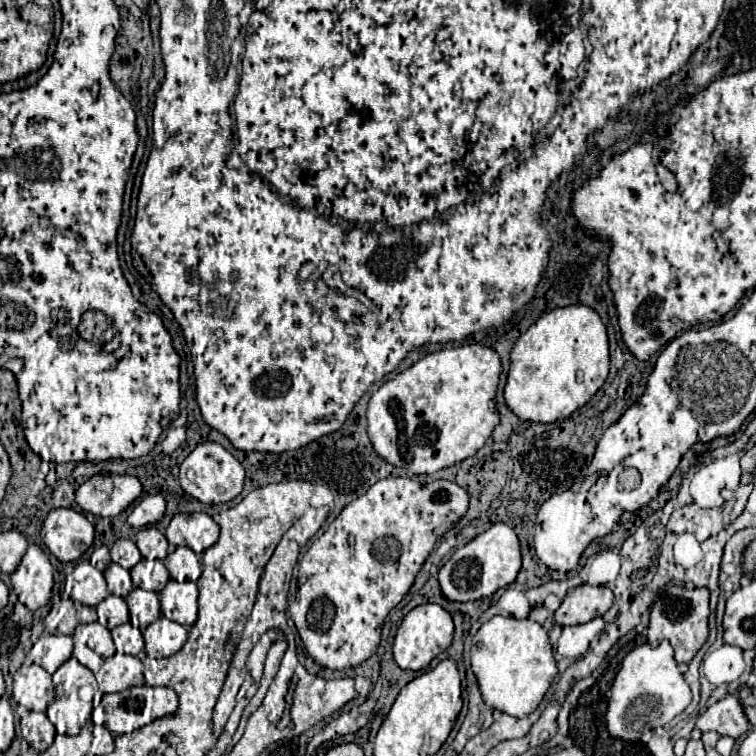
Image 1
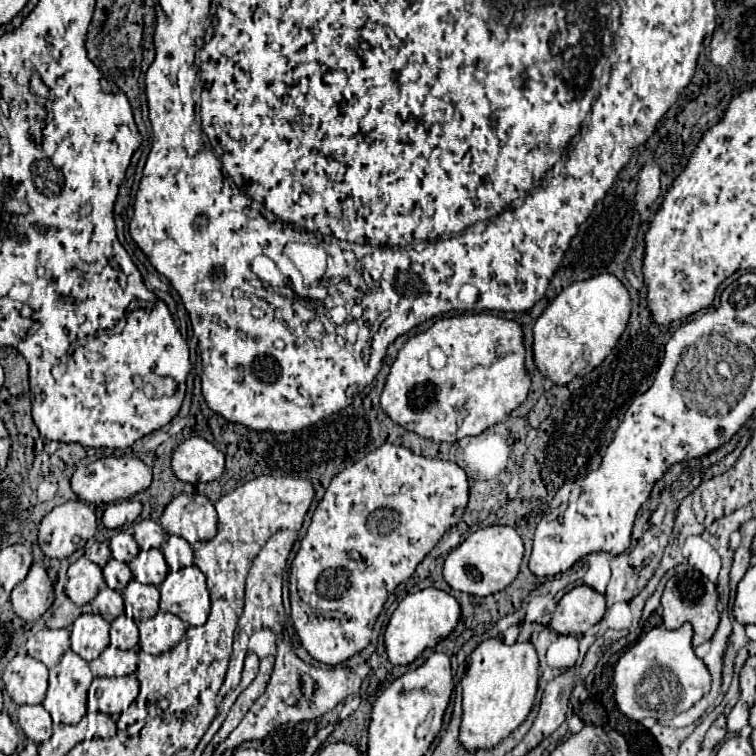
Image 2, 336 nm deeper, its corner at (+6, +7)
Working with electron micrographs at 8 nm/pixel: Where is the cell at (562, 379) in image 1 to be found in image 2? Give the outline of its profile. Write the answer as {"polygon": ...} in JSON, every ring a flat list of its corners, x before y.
{"polygon":[[602,273,584,281,568,285,540,315,534,325,534,361,542,375,552,379,556,385,566,385,574,377,570,367,580,357,580,353,590,355,588,371,598,367,604,357,618,343,630,319,632,299,624,283,612,275]]}

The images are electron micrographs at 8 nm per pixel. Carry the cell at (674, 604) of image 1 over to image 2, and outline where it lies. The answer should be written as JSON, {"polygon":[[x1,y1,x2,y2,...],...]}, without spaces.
{"polygon":[[684,573,684,575,674,575,668,579,666,583,666,589,664,589,664,595,662,595,662,619,664,619,664,625,668,629,678,629,682,627,686,621,692,623,694,627,694,639,692,639,692,645,698,647,702,643,706,643,714,631,718,629,718,623,720,623,720,613,718,613,718,591,716,591,716,585,712,581,708,581,704,575,700,573]]}

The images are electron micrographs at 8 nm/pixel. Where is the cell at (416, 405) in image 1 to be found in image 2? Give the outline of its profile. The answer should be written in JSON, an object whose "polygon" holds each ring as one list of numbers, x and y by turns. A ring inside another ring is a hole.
{"polygon":[[464,313,436,321,424,333,418,333,406,341,398,351,396,361,390,367,380,403,382,409,404,429,418,433,432,441,458,441,468,435,480,435,490,425,506,419,520,403,526,401,530,391,530,375,526,371,524,333,516,321,496,317,492,313],[430,347,442,347,448,355,448,365,440,371,428,365]]}

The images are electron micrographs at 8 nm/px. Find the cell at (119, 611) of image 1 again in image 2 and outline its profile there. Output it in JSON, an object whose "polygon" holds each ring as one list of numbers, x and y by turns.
{"polygon":[[100,589,100,593,96,595,96,599,92,601,92,607,96,613,100,613,106,621,114,621,114,617,124,615,124,599,122,593,114,591,114,589]]}

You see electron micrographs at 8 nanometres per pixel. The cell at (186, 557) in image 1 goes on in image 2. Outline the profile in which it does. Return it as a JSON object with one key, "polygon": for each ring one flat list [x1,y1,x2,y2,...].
{"polygon":[[170,537,164,545,162,545,162,553,166,557,166,563,170,567,170,571,178,571,182,567,190,567,192,565,192,547,188,541,182,541,182,537]]}

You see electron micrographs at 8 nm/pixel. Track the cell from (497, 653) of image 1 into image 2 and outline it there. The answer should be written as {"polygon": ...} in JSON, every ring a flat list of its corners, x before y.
{"polygon":[[488,639,468,655,468,669,462,677,462,725,460,741,470,753,492,749,506,739,530,713,538,691,538,657,532,643,506,645,502,639]]}

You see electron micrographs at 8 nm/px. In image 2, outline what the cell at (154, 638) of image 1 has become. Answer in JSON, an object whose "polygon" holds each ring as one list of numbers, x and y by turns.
{"polygon":[[158,611,152,619,144,619,138,623,140,629,140,649,150,655,160,655,170,651,180,643,186,633,186,625,180,617,172,613]]}

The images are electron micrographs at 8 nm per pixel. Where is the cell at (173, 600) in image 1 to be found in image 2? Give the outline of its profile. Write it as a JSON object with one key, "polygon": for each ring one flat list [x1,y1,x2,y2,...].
{"polygon":[[192,565,170,571,160,585,160,611,178,615,186,625,204,625,210,615,210,593,204,573]]}

